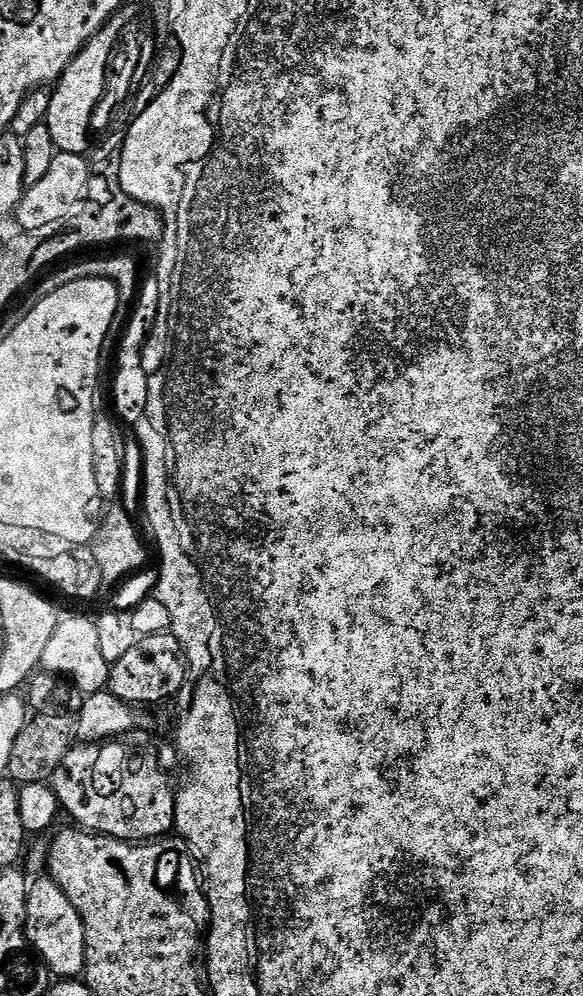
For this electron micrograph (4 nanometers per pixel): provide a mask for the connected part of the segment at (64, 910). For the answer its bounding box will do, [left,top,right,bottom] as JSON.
[26,878,86,978]

